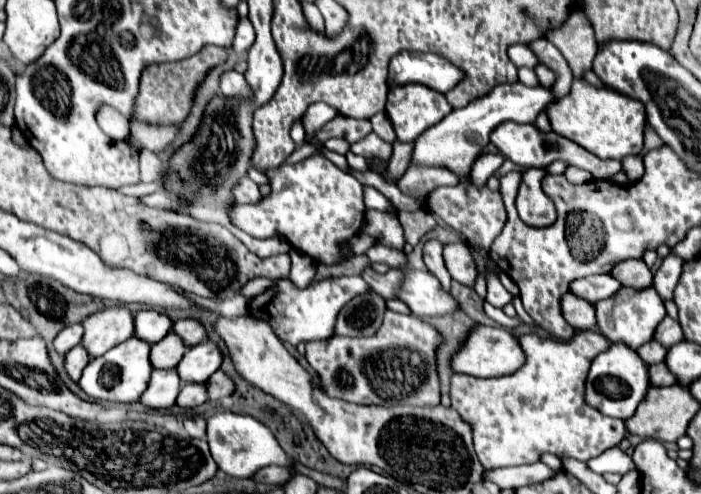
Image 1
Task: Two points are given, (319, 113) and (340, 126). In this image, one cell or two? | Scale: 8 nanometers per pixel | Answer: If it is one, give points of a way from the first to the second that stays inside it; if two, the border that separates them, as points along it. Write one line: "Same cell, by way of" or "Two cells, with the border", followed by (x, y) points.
Two cells, with the border (313, 134), (317, 130), (319, 130), (319, 128), (322, 128), (326, 123), (328, 123), (328, 121), (334, 119), (334, 117), (336, 117), (338, 114)

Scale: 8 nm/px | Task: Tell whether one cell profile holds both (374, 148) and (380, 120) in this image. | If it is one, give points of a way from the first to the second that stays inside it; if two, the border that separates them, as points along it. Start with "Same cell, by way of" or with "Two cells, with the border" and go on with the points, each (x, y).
Two cells, with the border (373, 132), (376, 133), (376, 135), (379, 135), (379, 138), (381, 140), (393, 144)

